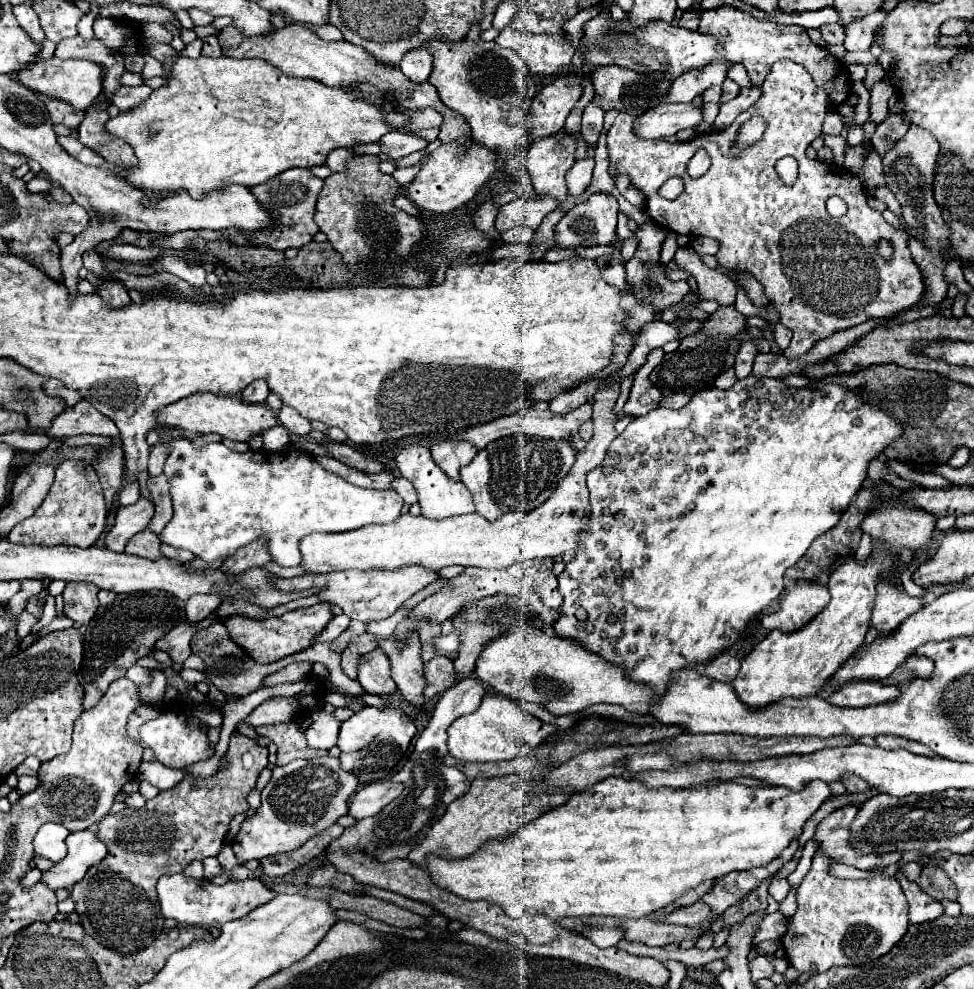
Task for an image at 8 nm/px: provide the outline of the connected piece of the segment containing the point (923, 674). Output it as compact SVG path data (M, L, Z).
M913 654L907 658L905 664L901 664L887 680L881 680L883 684L895 684L901 686L905 682L911 682L915 678L927 678L935 668L935 662L927 656L919 656L919 654Z

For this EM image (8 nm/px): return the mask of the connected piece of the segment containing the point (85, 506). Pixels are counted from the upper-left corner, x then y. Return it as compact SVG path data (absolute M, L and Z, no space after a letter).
M63 460L55 470L53 486L43 504L35 510L33 516L23 520L23 524L15 526L7 540L15 544L67 544L77 548L89 548L105 530L105 518L107 504L103 498L99 476L93 466L83 460Z

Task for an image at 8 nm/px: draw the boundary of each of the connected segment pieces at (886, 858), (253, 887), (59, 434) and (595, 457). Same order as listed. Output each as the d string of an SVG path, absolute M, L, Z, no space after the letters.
M843 806L835 812L831 812L819 826L813 836L821 844L821 850L827 852L835 862L843 862L847 866L855 866L861 870L871 870L871 868L885 868L891 864L897 864L901 860L901 852L889 852L883 856L867 856L863 852L855 852L849 844L849 826L851 820L857 816L859 806Z
M179 872L179 874L159 878L157 896L159 896L159 906L161 906L161 912L165 918L171 918L171 920L177 920L179 924L189 924L189 926L195 924L195 926L203 926L203 928L209 928L209 926L221 928L225 922L243 918L253 908L269 902L275 896L275 892L267 890L259 878L235 880L235 882L217 886L211 880L189 878Z
M87 400L77 406L63 410L49 428L27 428L31 434L45 434L49 438L69 438L77 434L99 434L99 436L119 436L119 430L107 416L97 412Z
M619 384L603 388L595 394L595 404L593 404L595 432L593 432L593 438L589 440L585 450L577 454L577 460L575 460L573 468L569 470L569 474L557 484L555 492L539 508L535 508L531 512L507 512L501 516L501 520L495 520L495 522L485 520L477 512L465 514L465 516L451 516L447 520L431 520L425 516L405 514L405 516L399 516L397 520L393 520L391 524L363 526L363 528L343 532L343 534L307 534L299 542L299 550L301 550L299 568L305 574L325 574L325 572L335 572L335 570L375 570L375 568L377 570L399 570L405 566L421 566L421 568L439 572L441 568L453 566L453 564L479 566L479 568L505 568L505 566L511 566L511 564L521 562L521 560L547 558L547 556L555 558L555 556L563 556L565 552L575 552L577 532L585 528L587 516L589 516L589 500L587 500L589 490L585 486L585 474L603 462L609 444L613 442L613 438L617 438L617 432L613 428L617 416L611 412L617 396L619 396Z

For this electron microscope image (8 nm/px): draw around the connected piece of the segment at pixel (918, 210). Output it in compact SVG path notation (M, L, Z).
M915 124L909 128L909 132L895 144L893 150L889 150L883 156L887 186L899 200L903 208L903 218L907 222L907 232L925 242L925 246L937 254L945 254L949 248L949 230L941 218L941 210L933 200L933 174L935 174L935 160L939 152L939 142L931 132L925 128L915 128Z

